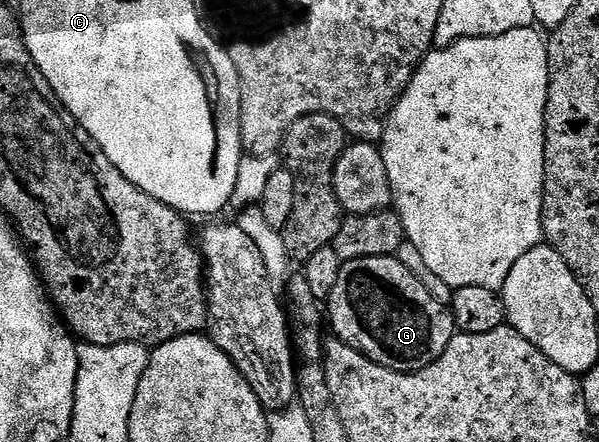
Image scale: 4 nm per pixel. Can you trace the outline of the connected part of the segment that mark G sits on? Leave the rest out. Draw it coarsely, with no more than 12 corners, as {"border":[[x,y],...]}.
{"border":[[397,256],[343,263],[338,341],[402,374],[436,362],[450,309]]}

